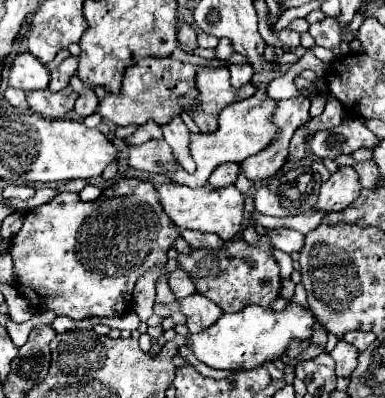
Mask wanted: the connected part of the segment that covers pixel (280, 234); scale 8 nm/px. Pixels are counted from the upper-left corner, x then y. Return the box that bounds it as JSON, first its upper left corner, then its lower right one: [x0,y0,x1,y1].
[270,229,304,253]

